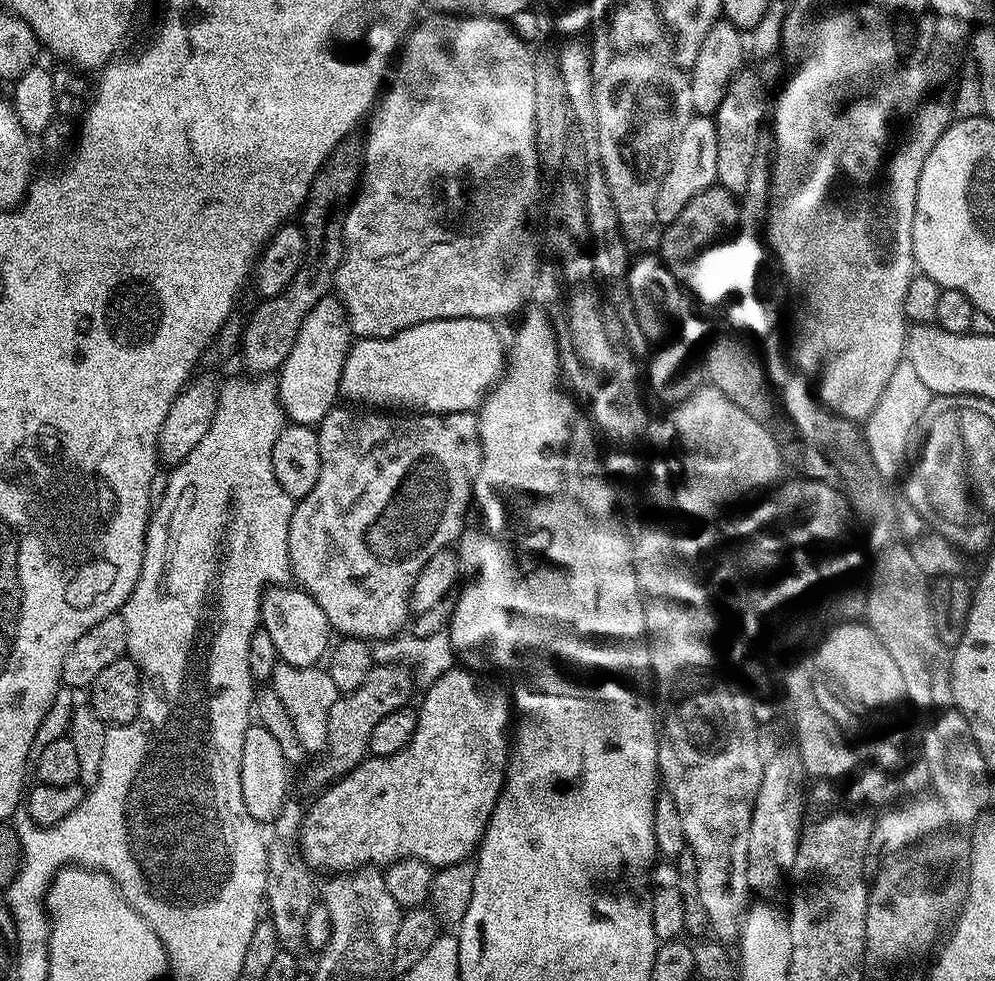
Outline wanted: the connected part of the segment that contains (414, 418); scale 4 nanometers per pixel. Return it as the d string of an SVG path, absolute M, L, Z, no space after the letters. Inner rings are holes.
M333 406L330 411L324 415L318 425L316 437L318 438L318 446L320 447L320 469L318 470L318 482L314 482L314 490L310 490L310 494L306 494L301 500L295 501L292 517L290 518L290 530L288 531L288 557L290 558L290 566L292 567L292 580L304 591L312 596L314 602L318 602L318 606L325 611L326 618L329 620L329 626L333 633L339 634L341 637L353 636L365 642L375 642L377 640L386 640L389 636L397 635L401 631L400 628L409 623L410 609L408 606L408 595L414 584L414 578L422 570L422 566L426 566L426 562L434 554L438 554L444 548L455 545L460 539L460 533L466 527L466 519L464 515L469 515L470 505L472 504L472 487L476 481L478 470L482 466L482 446L480 445L480 432L478 431L477 413L471 412L425 412L423 414L381 414L376 410L356 410L360 412L351 412L348 408L340 408L341 406Z

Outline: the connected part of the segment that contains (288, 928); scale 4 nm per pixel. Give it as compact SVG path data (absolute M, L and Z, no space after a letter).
M287 800L279 811L270 828L274 837L267 839L267 878L264 891L265 905L268 919L278 934L281 945L294 948L304 939L306 917L316 903L316 881L314 882L312 869L305 862L303 853L299 851L299 835L301 823L304 821L305 809Z

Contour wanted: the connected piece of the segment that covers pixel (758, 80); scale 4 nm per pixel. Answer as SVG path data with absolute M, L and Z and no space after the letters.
M741 70L726 86L726 94L722 94L722 102L714 113L718 130L718 174L716 184L739 198L746 190L746 182L750 182L750 166L754 166L754 158L761 151L760 127L765 127L766 113L770 108L768 96L764 93L764 80L756 72Z

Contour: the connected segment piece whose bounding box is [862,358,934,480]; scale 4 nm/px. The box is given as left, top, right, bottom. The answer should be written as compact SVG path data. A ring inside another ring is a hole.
M906 358L900 360L890 376L890 381L887 382L882 398L864 421L862 428L868 458L871 458L878 470L877 475L884 480L896 478L899 475L900 478L907 471L914 429L926 412L929 403L934 399L934 394L926 386L926 382L918 377L912 378L912 376L917 376L912 362Z

